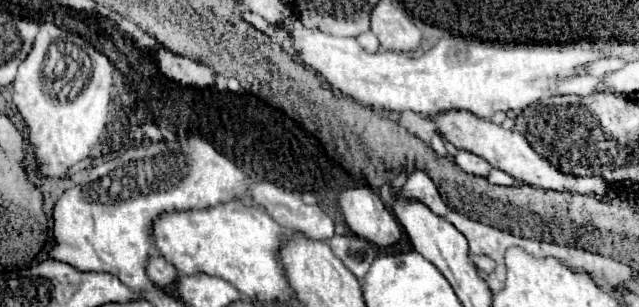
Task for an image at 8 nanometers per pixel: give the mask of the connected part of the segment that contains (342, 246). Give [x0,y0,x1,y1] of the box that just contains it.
[330,234,376,280]

